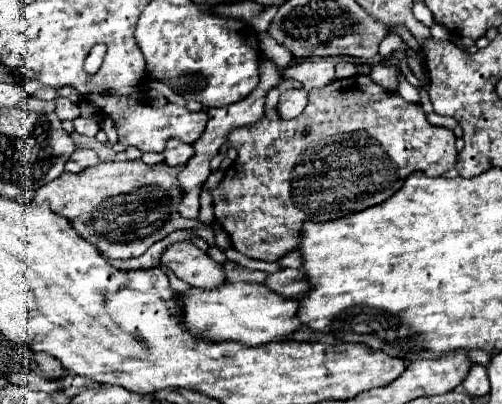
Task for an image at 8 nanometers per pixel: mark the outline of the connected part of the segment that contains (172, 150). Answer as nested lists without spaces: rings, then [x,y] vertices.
[[[171,138],[163,150],[163,156],[165,156],[165,162],[169,166],[177,166],[177,164],[185,164],[191,156],[193,156],[193,148],[191,144],[185,144],[177,138]]]

